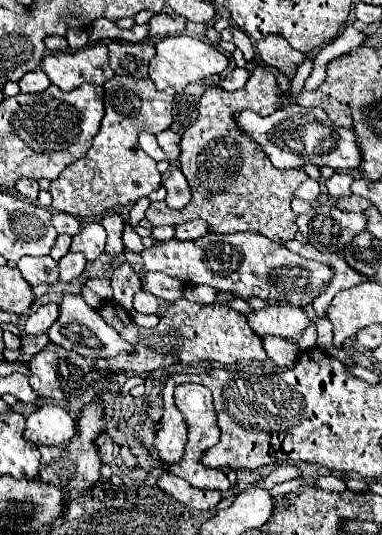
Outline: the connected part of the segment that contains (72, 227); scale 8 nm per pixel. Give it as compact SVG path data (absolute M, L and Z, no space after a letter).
M55 212L51 216L51 224L55 226L55 230L59 234L69 234L69 236L75 236L79 230L81 230L81 222L79 218L71 216L71 214L61 214L61 212Z

